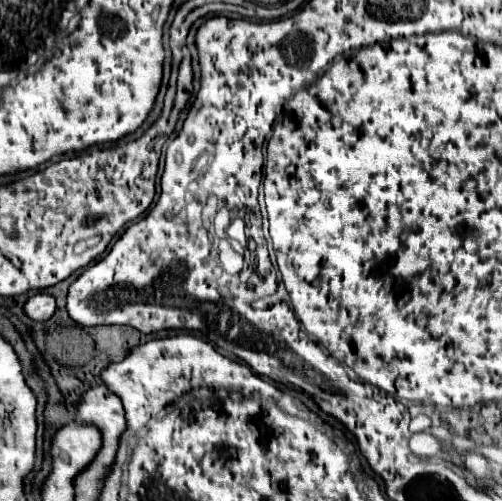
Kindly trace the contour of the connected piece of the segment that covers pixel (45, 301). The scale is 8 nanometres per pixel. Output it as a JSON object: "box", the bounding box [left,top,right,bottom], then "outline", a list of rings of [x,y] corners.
{"box":[24,293,56,321],"outline":[[[38,293],[26,301],[24,311],[34,321],[48,321],[56,311],[56,299],[48,293]]]}

